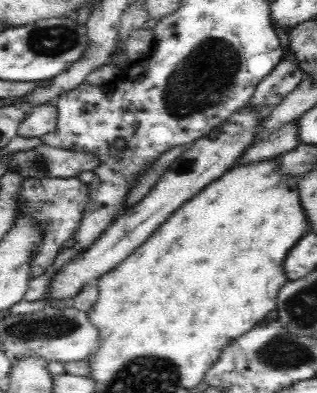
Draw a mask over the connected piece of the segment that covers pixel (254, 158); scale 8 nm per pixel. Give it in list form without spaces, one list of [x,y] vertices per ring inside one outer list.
[[[297,120],[286,122],[280,130],[270,133],[261,141],[254,142],[252,146],[236,162],[235,166],[247,166],[251,163],[258,163],[264,159],[276,159],[282,154],[296,149],[301,143],[297,131]]]

